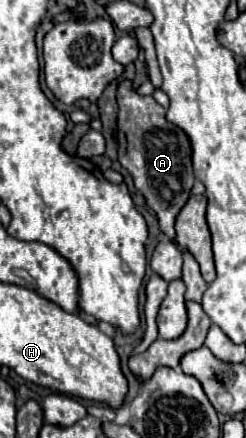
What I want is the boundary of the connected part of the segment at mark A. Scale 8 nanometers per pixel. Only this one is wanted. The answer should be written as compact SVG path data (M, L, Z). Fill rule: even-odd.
M123 81L117 89L119 119L117 119L117 143L119 143L119 163L131 173L135 189L141 191L149 207L159 217L159 227L171 239L175 237L175 217L185 205L189 191L193 187L191 151L185 133L173 127L165 119L165 109L153 97L141 97L131 87L131 81Z

